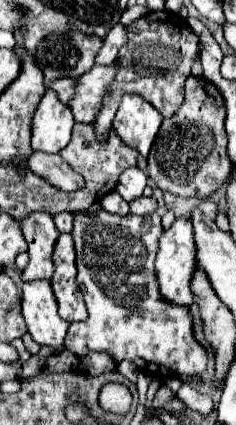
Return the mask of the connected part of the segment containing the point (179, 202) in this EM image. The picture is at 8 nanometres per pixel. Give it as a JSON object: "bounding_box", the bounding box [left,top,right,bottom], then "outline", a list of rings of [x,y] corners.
{"bounding_box":[163,192,199,219],"outline":[[[164,192],[163,198],[166,208],[175,212],[176,219],[179,218],[179,216],[189,216],[192,211],[192,204],[199,204],[198,199],[185,199],[184,197],[175,196],[168,192]]]}

